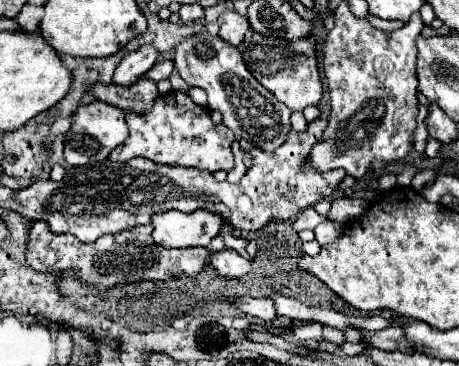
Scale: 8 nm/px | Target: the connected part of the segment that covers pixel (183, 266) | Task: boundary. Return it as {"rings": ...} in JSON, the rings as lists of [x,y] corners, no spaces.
{"rings":[[[34,222],[32,230],[30,230],[30,244],[28,244],[28,252],[26,252],[26,262],[28,262],[28,266],[32,266],[34,270],[40,270],[40,272],[72,272],[86,284],[116,286],[116,284],[140,282],[140,280],[170,280],[174,276],[196,276],[210,262],[210,252],[206,248],[164,250],[152,242],[152,226],[150,224],[136,226],[132,230],[124,230],[114,236],[106,234],[92,244],[84,244],[78,238],[72,238],[72,234],[52,234],[46,222]]]}

